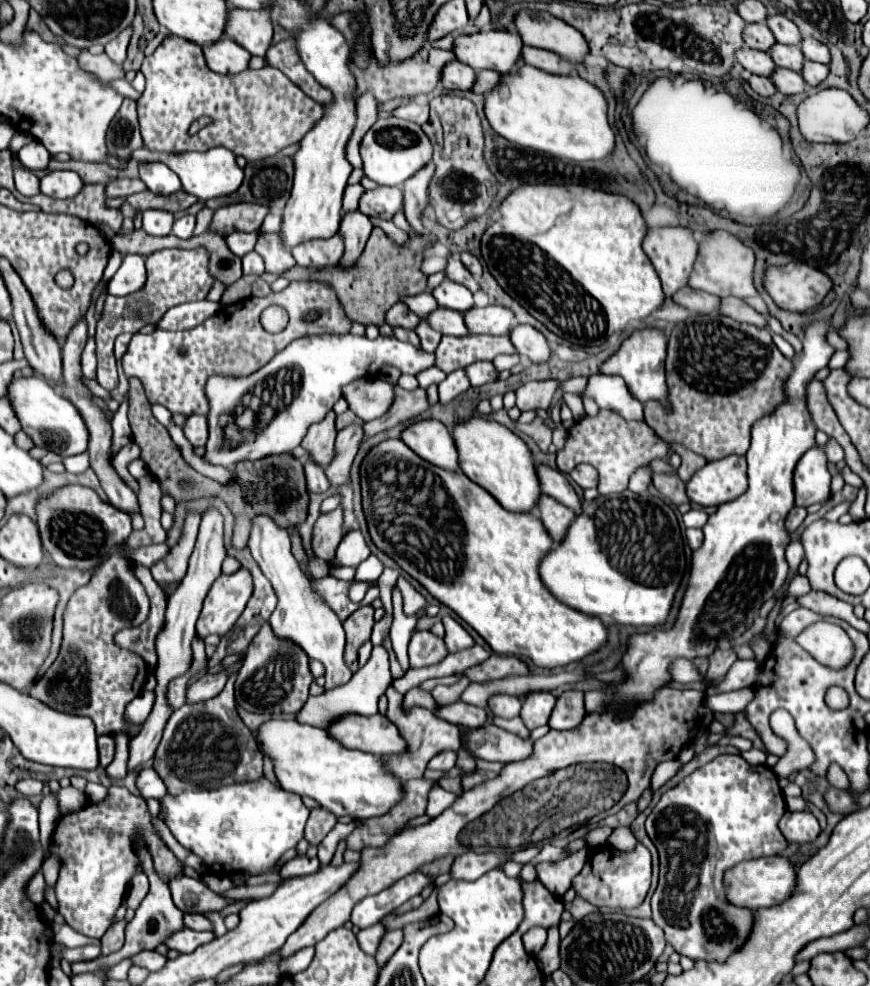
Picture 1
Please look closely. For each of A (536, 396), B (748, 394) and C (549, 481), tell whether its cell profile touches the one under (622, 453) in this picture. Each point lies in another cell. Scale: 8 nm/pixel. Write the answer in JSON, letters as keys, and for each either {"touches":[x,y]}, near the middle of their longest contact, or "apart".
{"A":"apart","B":{"touches":[656,433]},"C":{"touches":[561,472]}}

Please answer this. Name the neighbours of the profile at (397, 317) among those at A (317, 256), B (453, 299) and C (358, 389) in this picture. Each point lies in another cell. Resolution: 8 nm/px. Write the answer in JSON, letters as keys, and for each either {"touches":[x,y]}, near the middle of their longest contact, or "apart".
{"A":"apart","B":"apart","C":"apart"}

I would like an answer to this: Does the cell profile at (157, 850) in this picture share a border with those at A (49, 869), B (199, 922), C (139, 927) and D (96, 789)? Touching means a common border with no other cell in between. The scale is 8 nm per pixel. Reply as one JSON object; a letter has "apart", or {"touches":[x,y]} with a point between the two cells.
{"A":{"touches":[60,865]},"B":"apart","C":{"touches":[149,851]},"D":{"touches":[102,799]}}

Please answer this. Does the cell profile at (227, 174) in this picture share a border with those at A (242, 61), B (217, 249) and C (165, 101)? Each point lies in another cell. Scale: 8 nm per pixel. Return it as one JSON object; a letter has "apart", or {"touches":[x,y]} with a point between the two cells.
{"A":"apart","B":"apart","C":{"touches":[191,150]}}

